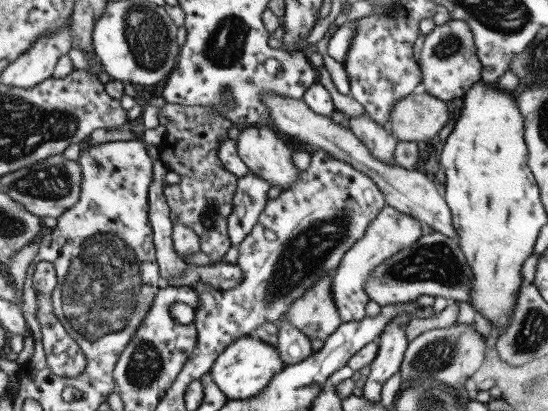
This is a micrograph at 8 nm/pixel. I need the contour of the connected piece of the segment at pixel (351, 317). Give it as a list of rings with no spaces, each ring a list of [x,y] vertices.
[[[383,205],[381,210],[375,215],[375,218],[369,222],[364,230],[363,236],[358,238],[349,249],[347,249],[339,261],[339,264],[333,269],[331,285],[331,298],[337,308],[341,324],[345,322],[357,322],[365,318],[365,305],[371,301],[365,295],[364,282],[372,273],[372,270],[387,257],[391,257],[399,249],[409,248],[421,236],[421,226],[418,220],[411,218],[408,214],[391,208],[389,205]]]

